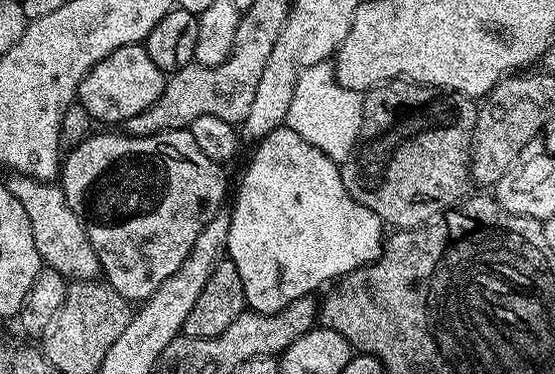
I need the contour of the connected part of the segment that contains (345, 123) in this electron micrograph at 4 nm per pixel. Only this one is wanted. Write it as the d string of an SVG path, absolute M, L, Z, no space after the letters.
M325 61L318 65L310 65L310 69L306 69L298 77L298 85L294 85L294 101L290 101L286 126L294 129L298 137L310 141L310 145L326 153L326 157L344 161L356 148L363 116L364 95L343 87L336 80L335 66Z

